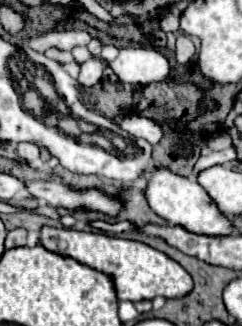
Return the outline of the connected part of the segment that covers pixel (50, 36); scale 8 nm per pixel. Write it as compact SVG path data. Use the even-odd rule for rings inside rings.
M52 30L52 32L46 32L44 36L30 38L28 46L36 48L38 52L46 52L48 48L72 50L74 46L86 46L90 40L92 36L82 30Z

